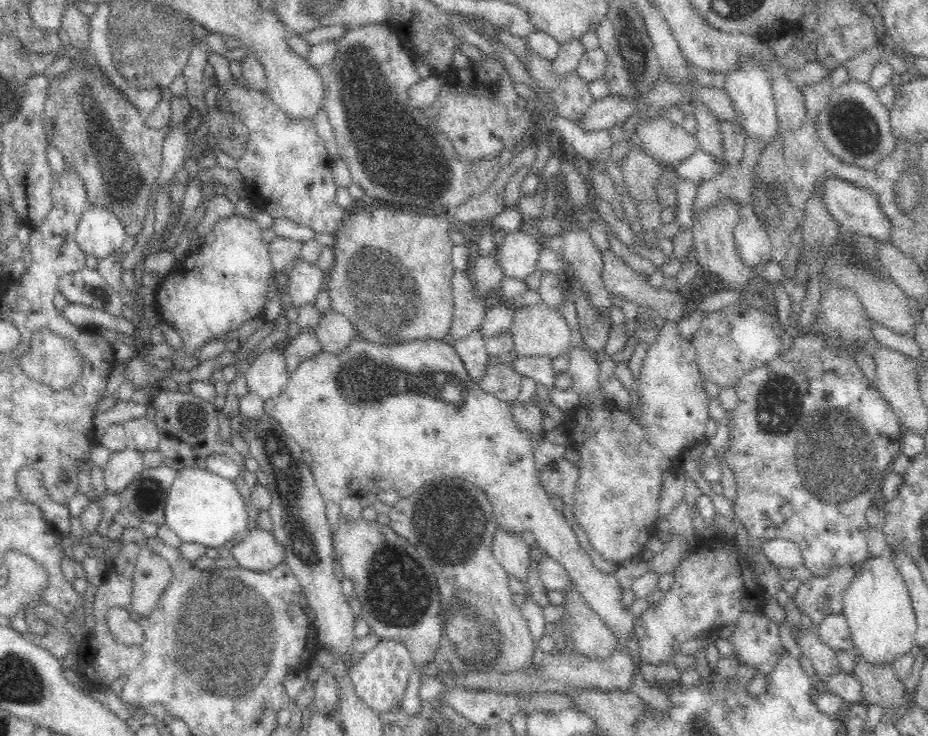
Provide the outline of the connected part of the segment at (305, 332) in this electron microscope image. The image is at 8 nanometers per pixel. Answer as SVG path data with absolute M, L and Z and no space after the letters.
M300 327L300 331L290 341L281 345L288 371L292 372L308 355L321 353L320 339L315 329Z

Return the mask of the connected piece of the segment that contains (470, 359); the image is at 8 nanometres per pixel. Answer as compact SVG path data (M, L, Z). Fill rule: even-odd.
M476 329L468 336L448 340L448 342L460 355L464 366L468 369L468 374L477 383L479 376L484 373L490 356L486 350L486 338L482 335L482 331Z

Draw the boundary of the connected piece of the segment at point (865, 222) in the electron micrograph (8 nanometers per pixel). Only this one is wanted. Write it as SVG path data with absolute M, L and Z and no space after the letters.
M840 178L824 180L822 185L824 185L824 201L841 228L849 230L854 235L866 236L878 241L892 240L892 222L884 213L878 193Z

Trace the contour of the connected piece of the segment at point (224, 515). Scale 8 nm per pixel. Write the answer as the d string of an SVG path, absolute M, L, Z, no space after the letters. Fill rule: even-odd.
M189 467L177 472L170 487L165 502L164 525L181 543L219 549L250 531L250 513L234 481L211 474L205 468Z

